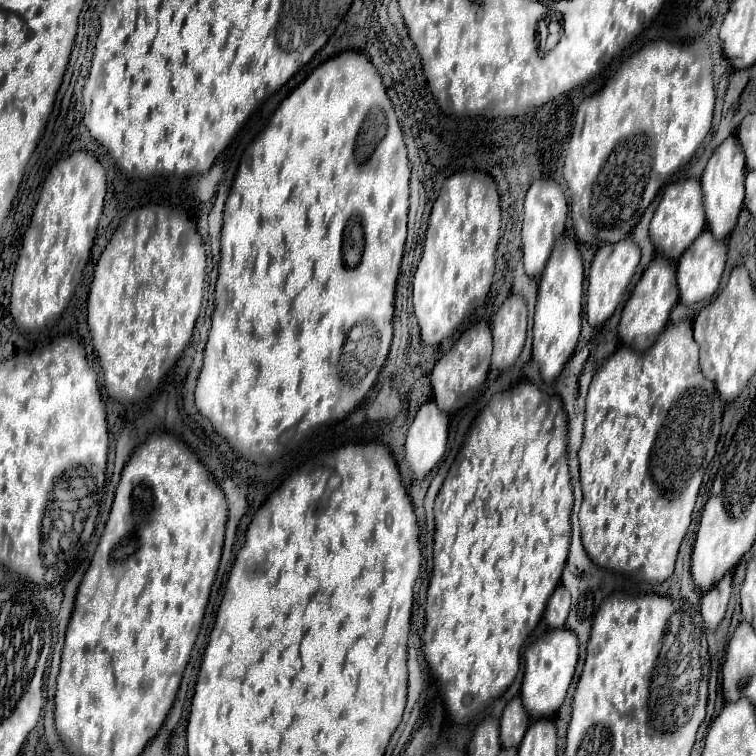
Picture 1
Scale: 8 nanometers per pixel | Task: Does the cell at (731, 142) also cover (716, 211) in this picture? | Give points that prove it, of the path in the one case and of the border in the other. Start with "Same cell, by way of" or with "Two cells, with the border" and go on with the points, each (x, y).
Same cell, by way of (717, 172), (714, 209)

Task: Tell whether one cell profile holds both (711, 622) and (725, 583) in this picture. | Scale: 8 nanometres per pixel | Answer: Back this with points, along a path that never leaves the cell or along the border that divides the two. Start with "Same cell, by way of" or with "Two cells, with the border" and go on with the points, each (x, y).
Same cell, by way of (717, 614)

